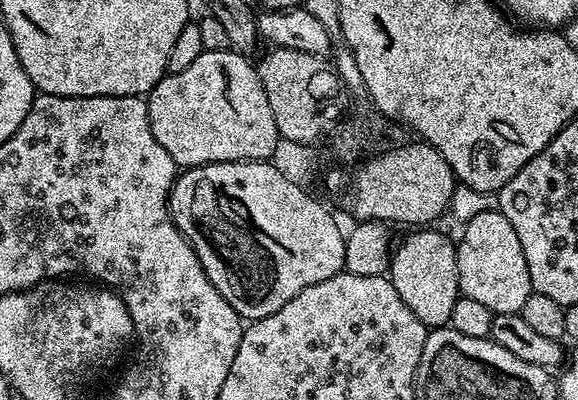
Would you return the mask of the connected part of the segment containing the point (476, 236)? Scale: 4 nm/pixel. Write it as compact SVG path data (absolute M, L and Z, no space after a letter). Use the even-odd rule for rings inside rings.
M492 210L477 213L464 226L463 237L458 237L455 257L462 295L489 306L493 313L522 313L525 298L532 293L529 266L525 266L525 250L521 250L521 242L503 212Z

